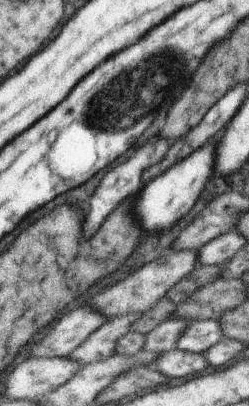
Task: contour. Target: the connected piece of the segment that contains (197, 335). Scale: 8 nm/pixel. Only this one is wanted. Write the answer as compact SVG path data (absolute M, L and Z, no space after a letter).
M215 319L193 321L185 329L178 342L182 351L204 353L225 338L222 326Z

